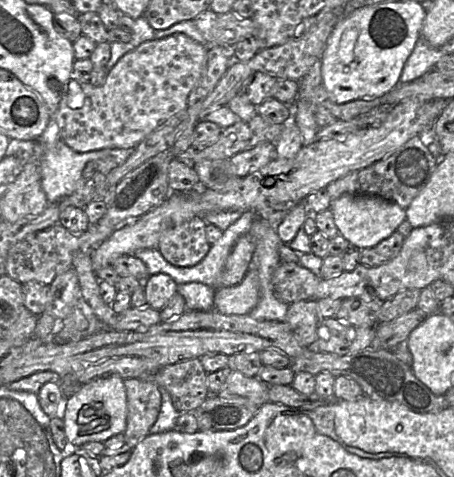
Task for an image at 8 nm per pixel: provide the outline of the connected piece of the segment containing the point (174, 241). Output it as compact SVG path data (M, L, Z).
M196 216L165 231L159 239L158 250L175 266L191 267L198 264L211 248L206 235L207 225L202 216Z

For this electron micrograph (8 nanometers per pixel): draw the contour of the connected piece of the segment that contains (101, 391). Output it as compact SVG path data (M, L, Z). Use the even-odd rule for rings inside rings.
M117 375L104 376L81 386L65 399L62 406L65 433L71 448L87 442L104 442L124 433L127 427L127 396L124 379Z

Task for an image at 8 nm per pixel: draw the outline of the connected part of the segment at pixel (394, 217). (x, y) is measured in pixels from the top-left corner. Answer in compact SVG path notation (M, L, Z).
M343 194L332 200L330 209L334 215L339 233L350 243L357 246L358 249L375 246L388 238L406 219L406 209L395 202L371 195Z

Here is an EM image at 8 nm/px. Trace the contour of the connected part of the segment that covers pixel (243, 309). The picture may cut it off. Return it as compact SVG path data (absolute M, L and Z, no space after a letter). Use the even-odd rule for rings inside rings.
M250 268L241 283L220 288L216 301L221 310L230 315L245 315L256 307L260 296L258 272Z

